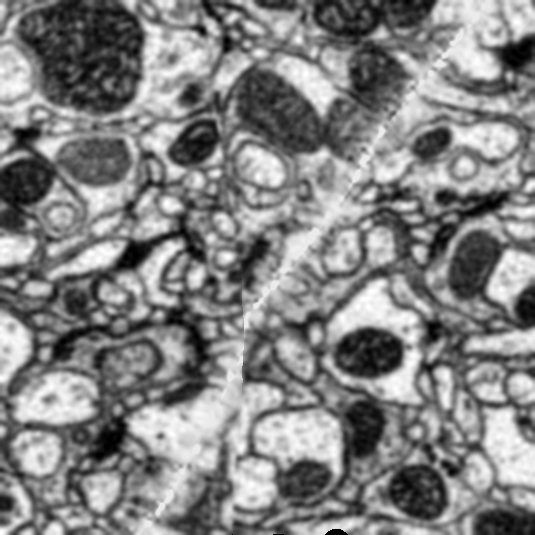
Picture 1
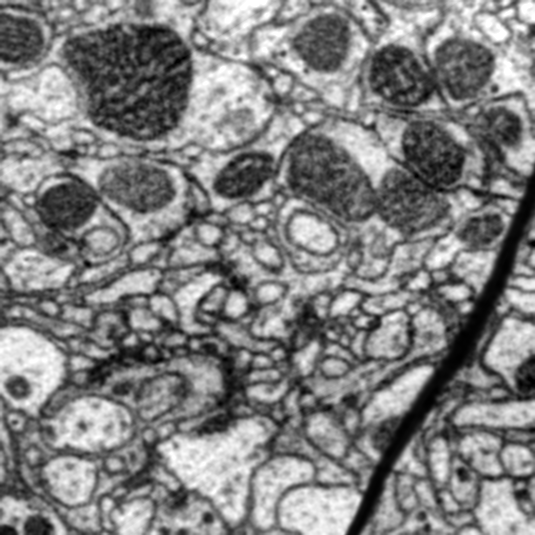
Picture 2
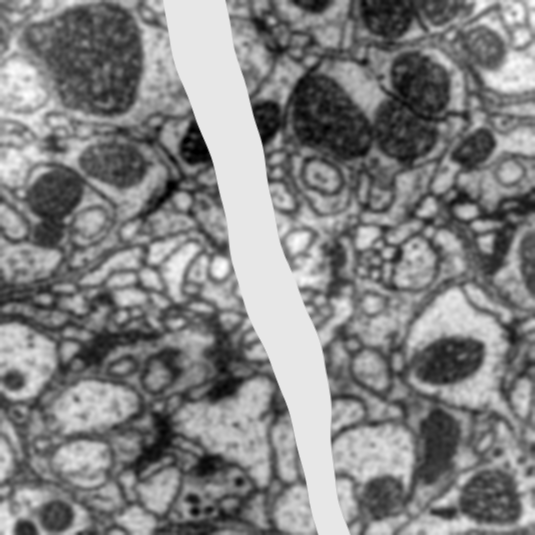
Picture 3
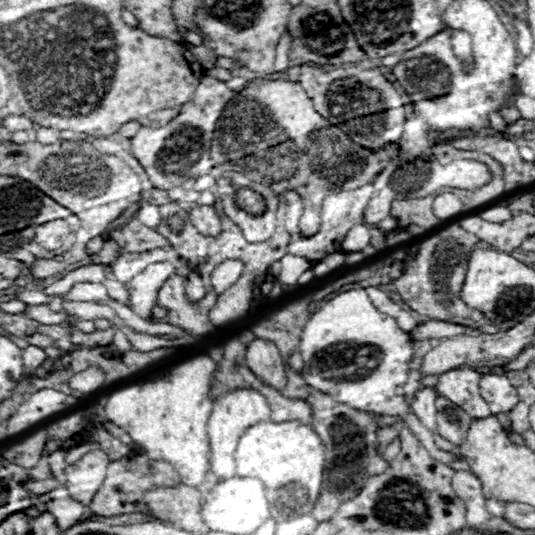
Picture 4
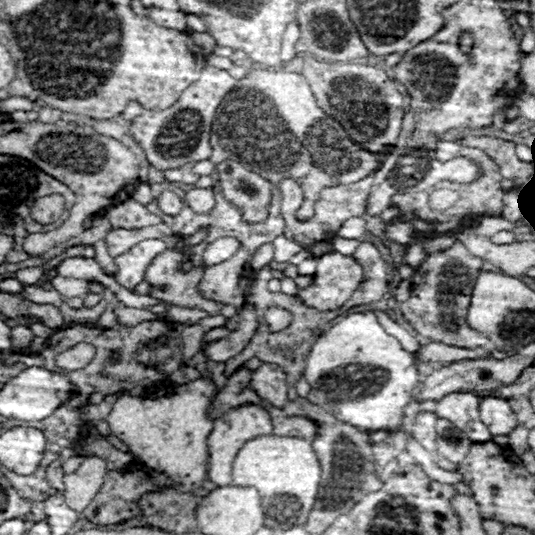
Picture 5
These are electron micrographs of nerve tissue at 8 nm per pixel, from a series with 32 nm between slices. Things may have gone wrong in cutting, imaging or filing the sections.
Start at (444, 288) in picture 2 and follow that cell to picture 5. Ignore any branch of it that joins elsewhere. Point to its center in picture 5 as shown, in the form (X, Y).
(399, 231)

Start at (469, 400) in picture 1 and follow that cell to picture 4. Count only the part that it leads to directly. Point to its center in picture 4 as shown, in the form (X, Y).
(453, 423)

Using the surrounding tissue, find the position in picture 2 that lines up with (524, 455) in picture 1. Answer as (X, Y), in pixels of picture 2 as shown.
(521, 528)

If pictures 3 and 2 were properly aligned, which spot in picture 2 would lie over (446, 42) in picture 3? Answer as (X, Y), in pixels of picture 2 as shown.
(463, 118)

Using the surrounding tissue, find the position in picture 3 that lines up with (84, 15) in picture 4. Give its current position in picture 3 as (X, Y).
(110, 14)

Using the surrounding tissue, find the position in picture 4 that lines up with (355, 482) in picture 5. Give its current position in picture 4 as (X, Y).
(358, 465)

